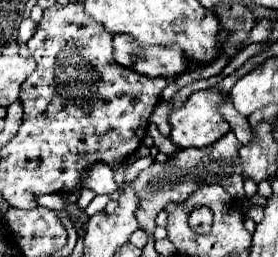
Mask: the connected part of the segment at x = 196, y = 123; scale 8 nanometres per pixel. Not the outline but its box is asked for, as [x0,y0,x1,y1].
[169,89,229,149]

